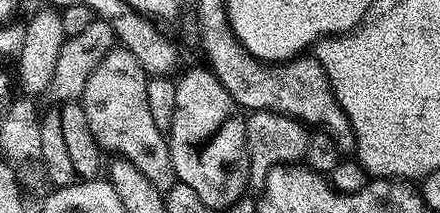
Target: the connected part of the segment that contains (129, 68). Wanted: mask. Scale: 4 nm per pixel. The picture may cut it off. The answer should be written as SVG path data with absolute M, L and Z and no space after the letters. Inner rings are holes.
M123 48L112 50L94 68L94 76L86 80L82 105L86 112L86 124L100 145L101 151L112 151L115 155L130 160L154 188L161 192L168 190L178 180L174 164L170 160L170 148L165 131L154 124L150 108L146 101L146 84L150 75L138 64L138 56Z

